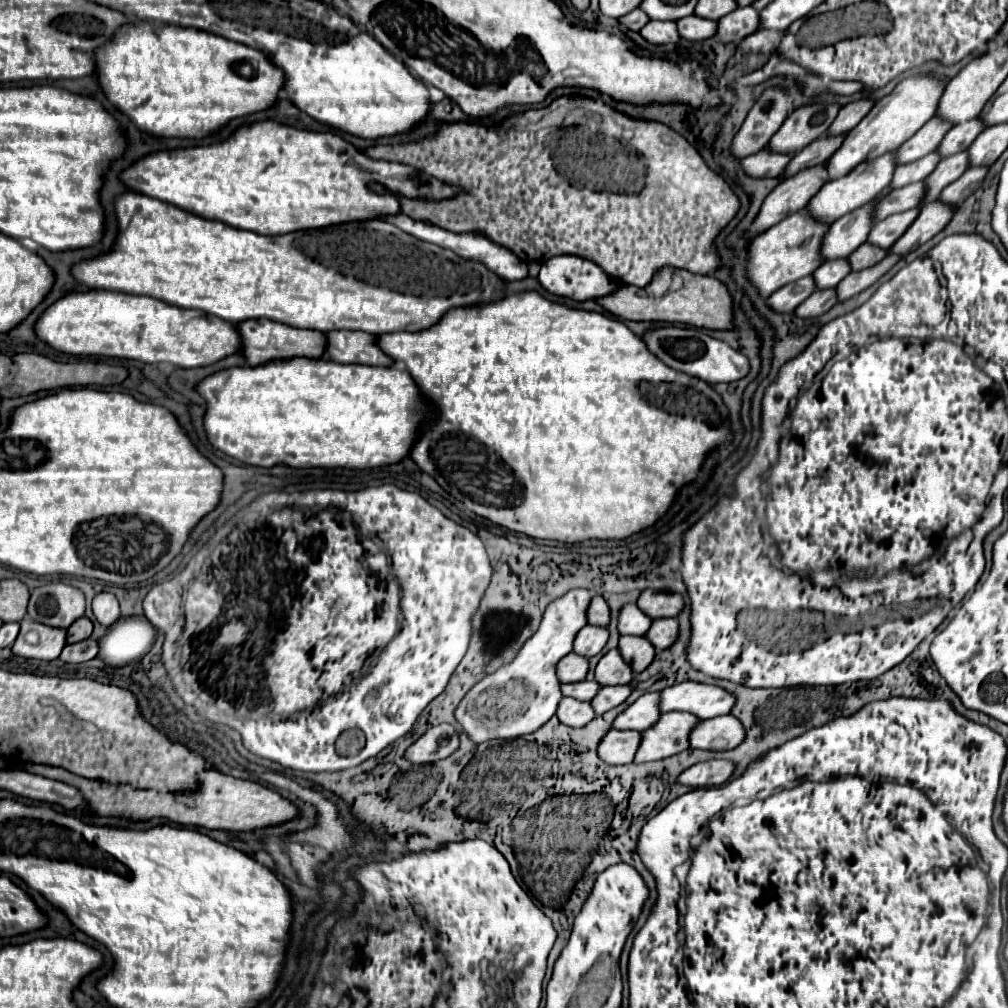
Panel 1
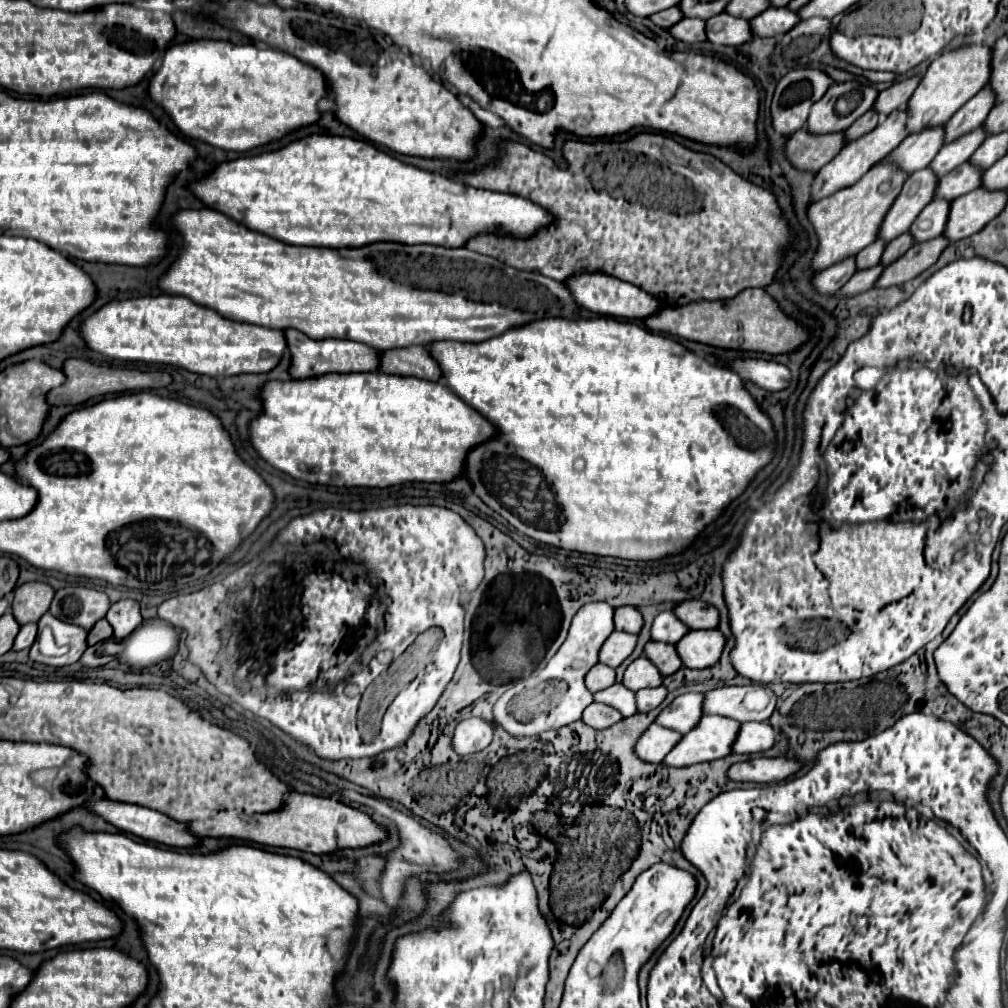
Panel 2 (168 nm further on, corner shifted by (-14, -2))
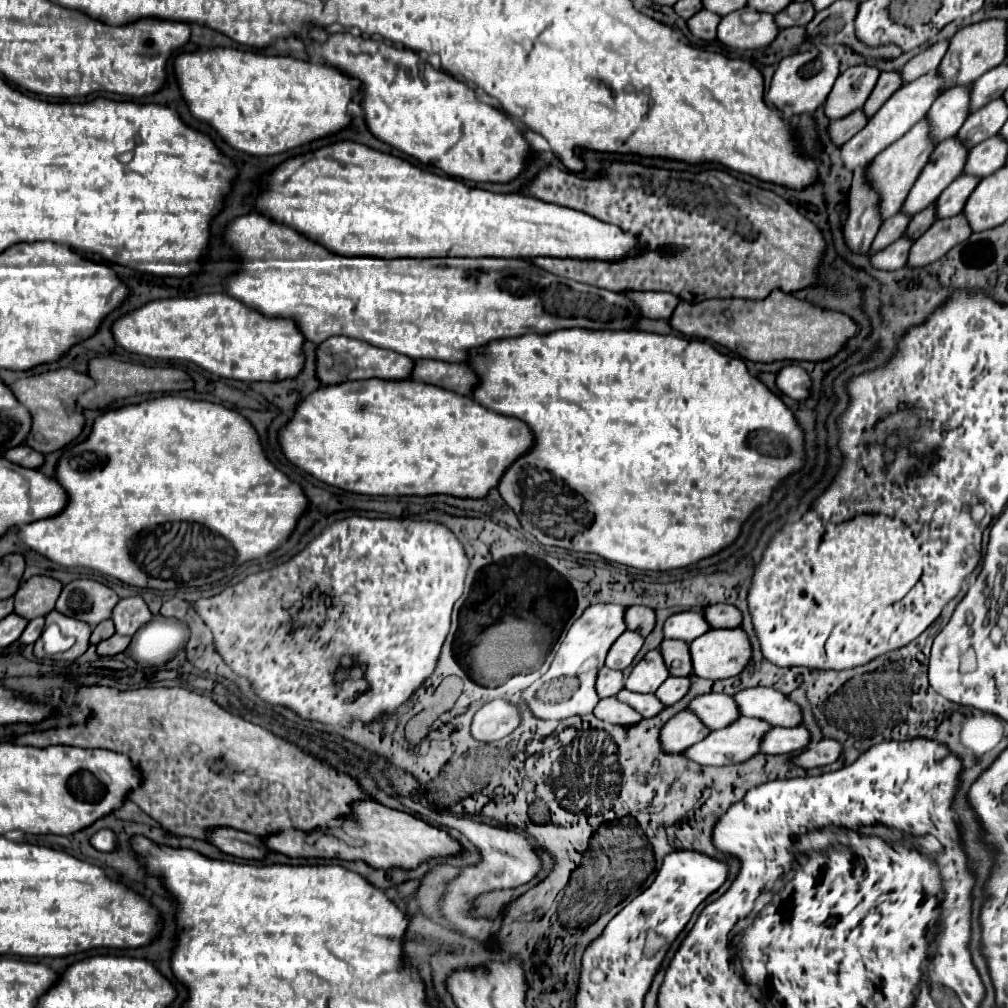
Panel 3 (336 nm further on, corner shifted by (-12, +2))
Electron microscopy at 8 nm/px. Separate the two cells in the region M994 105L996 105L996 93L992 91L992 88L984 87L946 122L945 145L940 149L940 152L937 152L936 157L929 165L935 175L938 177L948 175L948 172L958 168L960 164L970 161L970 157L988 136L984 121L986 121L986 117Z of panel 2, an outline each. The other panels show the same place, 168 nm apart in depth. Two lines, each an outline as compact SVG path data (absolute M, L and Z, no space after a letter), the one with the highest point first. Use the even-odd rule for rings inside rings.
M984 87L968 100L945 124L945 143L956 140L968 132L984 125L988 113L996 105L996 93L992 88Z
M981 125L973 132L968 132L956 140L945 143L940 152L937 152L929 168L938 177L948 175L948 172L958 168L960 164L970 161L970 157L984 143L987 136L987 128Z

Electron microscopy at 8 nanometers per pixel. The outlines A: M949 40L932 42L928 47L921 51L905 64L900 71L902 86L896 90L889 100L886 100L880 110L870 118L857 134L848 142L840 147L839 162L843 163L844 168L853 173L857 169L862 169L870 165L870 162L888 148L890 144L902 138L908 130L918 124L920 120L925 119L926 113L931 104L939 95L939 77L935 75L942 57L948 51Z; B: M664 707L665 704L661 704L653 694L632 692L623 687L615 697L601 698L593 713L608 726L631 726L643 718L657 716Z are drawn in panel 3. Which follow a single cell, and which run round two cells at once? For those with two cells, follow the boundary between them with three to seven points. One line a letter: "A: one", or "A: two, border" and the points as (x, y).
A: two, border (933, 74), (926, 73), (902, 85)
B: two, border (614, 697), (631, 706), (643, 717)

